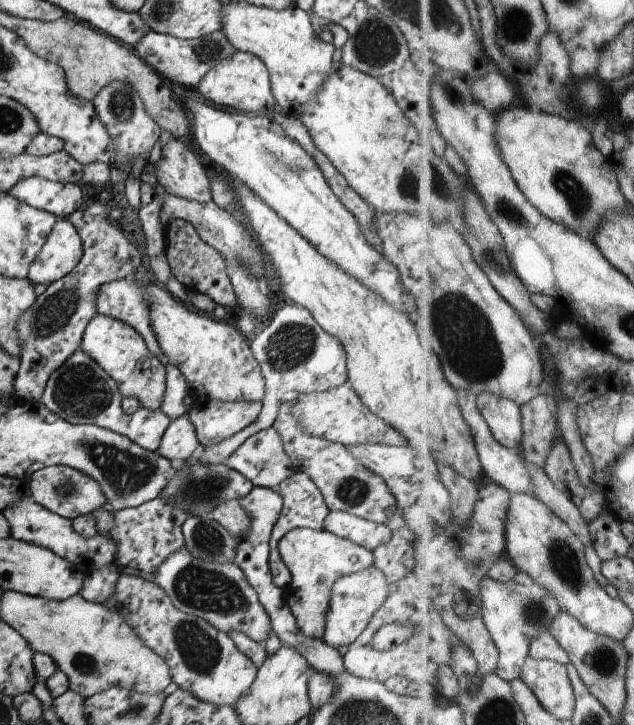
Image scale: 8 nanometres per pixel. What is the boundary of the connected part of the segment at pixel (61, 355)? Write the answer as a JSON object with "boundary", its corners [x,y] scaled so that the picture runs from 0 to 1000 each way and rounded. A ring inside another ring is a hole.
{"boundary":[[[144,281],[123,287],[104,302],[120,314],[131,338],[126,361],[91,389],[82,389],[69,406],[54,414],[54,419],[28,439],[25,455],[32,466],[32,508],[22,524],[22,546],[27,553],[60,557],[65,553],[79,516],[98,505],[128,479],[136,450],[155,432],[155,400],[159,393],[186,385],[211,381],[221,370],[224,350],[186,317],[174,303],[167,303],[167,287]]]}

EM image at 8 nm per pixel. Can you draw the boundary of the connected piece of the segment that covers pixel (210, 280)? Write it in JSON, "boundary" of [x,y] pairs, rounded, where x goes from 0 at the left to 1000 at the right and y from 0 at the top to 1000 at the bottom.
{"boundary":[[[285,302],[274,303],[263,316],[262,334],[262,359],[268,364],[270,378],[293,400],[325,406],[341,419],[352,423],[375,426],[355,357],[315,328],[311,316],[300,306]]]}

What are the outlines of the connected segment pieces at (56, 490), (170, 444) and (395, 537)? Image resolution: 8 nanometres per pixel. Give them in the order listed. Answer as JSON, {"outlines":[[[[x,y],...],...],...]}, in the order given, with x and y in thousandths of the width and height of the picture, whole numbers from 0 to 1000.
{"outlines":[[[[79,643],[54,651],[47,657],[47,681],[47,687],[66,701],[114,719],[123,712],[145,708],[172,695],[151,662],[110,643]]],[[[290,572],[271,579],[246,623],[268,637],[290,639],[303,630],[306,621],[315,614],[303,582]]],[[[639,726],[618,732],[618,742],[590,760],[590,782],[596,783],[618,807],[655,782],[655,738]]]]}

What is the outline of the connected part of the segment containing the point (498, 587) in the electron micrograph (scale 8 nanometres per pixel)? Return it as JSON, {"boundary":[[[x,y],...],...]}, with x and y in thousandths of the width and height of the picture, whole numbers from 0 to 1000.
{"boundary":[[[822,788],[806,803],[790,803],[770,793],[763,797],[763,847],[767,859],[790,897],[789,921],[784,930],[811,942],[825,935],[825,924],[836,913],[842,883],[852,874],[871,869],[874,858],[890,844],[883,828],[871,814],[842,800],[833,789]]]}

